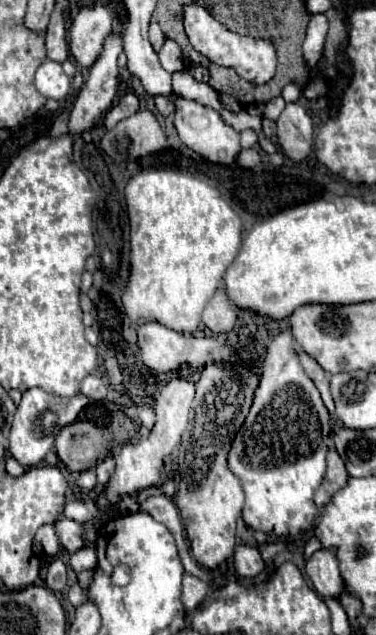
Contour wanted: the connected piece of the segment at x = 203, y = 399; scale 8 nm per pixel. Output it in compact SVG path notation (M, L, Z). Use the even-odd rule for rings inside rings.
M211 364L205 366L197 380L197 394L189 412L189 426L183 432L177 470L179 486L175 504L185 522L185 532L191 544L191 556L203 568L217 568L235 550L235 526L243 508L243 490L239 480L227 468L227 452L233 436L245 422L259 372L253 366L229 368Z

